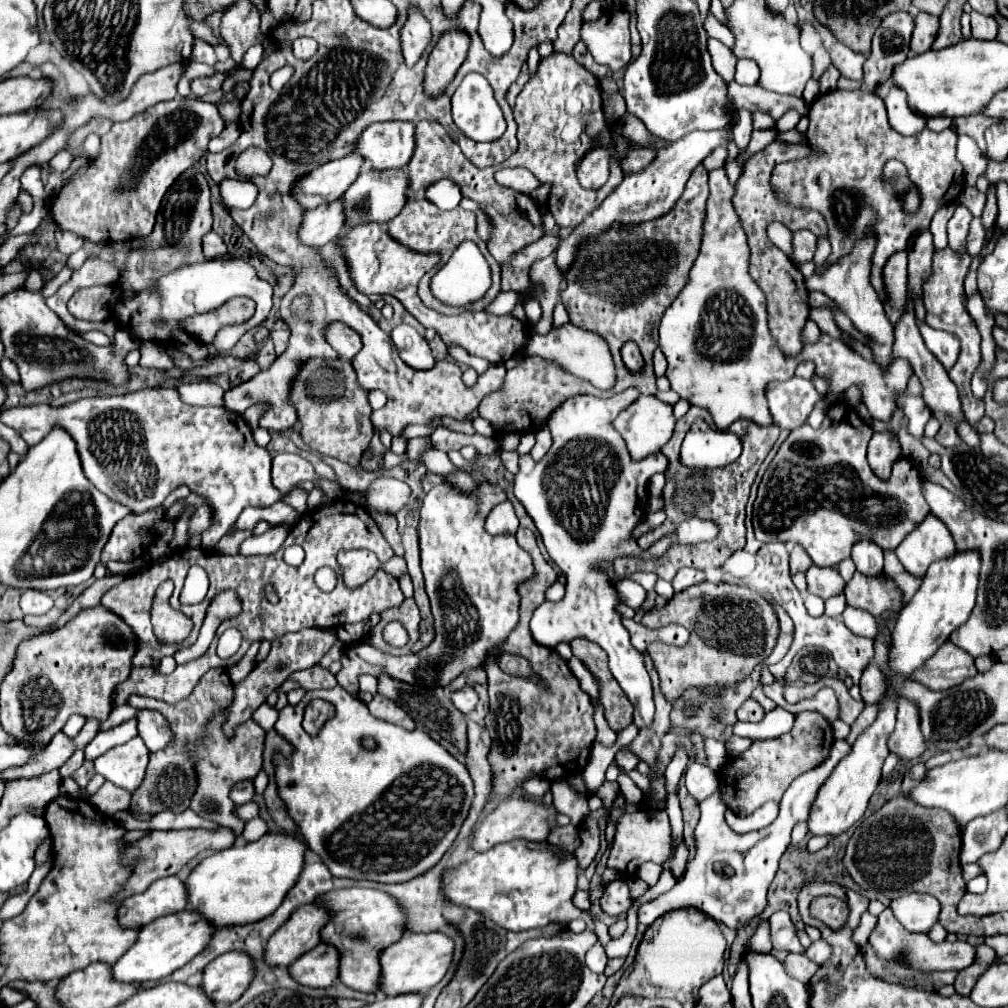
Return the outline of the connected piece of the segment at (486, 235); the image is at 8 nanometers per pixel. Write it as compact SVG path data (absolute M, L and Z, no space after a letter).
M478 210L476 216L478 216L478 236L480 236L484 242L488 242L488 240L490 240L490 232L488 232L488 230L492 230L490 218L488 218L482 210Z

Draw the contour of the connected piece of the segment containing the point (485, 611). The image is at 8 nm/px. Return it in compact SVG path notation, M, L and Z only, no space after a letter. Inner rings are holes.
M438 484L426 494L418 524L420 560L436 636L446 636L446 640L434 640L422 652L400 658L382 654L368 644L358 644L356 652L366 662L384 666L388 676L406 684L448 686L464 670L480 666L488 650L506 640L518 626L520 596L516 586L532 574L532 560L514 536L490 536L484 530L488 512L504 500L502 488L488 484L480 484L476 494L462 494L450 484ZM452 640L462 640L462 646Z

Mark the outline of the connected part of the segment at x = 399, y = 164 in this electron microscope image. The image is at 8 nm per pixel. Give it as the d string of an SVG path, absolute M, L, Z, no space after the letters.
M382 122L368 126L356 146L354 154L362 156L372 170L404 168L414 152L414 124L410 122Z

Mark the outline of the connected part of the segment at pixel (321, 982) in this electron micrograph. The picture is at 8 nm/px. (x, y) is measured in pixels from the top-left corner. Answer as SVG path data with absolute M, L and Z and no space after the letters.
M318 944L294 960L288 974L302 986L328 988L338 978L338 950L328 944Z

